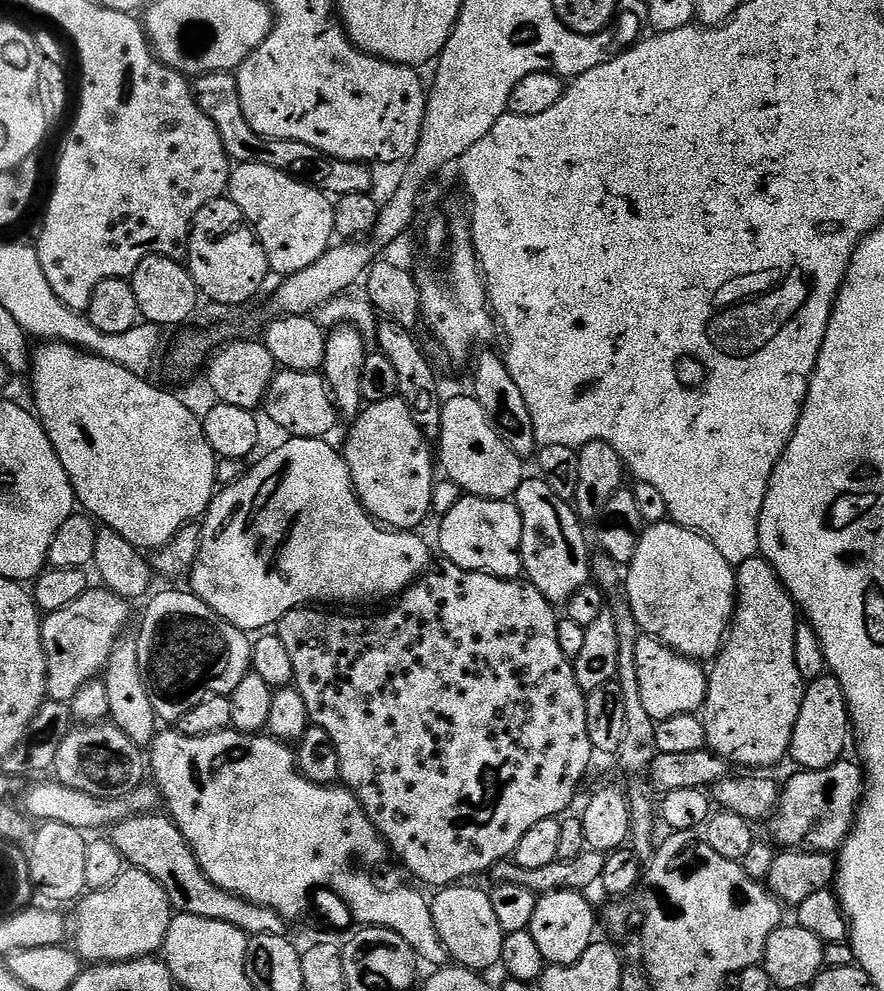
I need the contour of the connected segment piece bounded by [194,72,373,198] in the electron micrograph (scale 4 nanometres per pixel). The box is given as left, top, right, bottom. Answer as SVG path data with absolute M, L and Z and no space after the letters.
M211 72L205 76L197 76L194 80L194 91L198 106L206 114L206 118L214 122L222 138L222 146L229 161L236 164L274 166L274 170L282 170L287 176L304 181L329 198L339 198L346 194L369 194L373 191L373 169L359 160L334 158L314 146L306 146L306 142L267 140L266 137L259 136L246 122L246 114L242 114L242 102L233 73Z

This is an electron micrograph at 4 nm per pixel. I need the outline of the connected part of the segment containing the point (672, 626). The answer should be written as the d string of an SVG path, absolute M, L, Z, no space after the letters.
M671 519L664 520L661 524L647 525L644 533L640 535L638 550L634 550L632 563L627 565L626 568L626 592L627 588L628 609L634 614L636 625L640 628L643 635L652 636L654 639L662 641L668 648L673 648L680 655L697 662L711 661L719 654L720 648L724 644L724 638L727 636L732 623L732 613L736 611L736 568L730 562L726 562L726 558L722 558L722 554L718 554L718 550L714 550L714 546L705 536L689 528L684 528L680 524L673 524Z

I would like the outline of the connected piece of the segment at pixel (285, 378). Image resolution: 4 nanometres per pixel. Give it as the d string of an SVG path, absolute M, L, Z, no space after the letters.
M287 370L277 371L276 376L270 382L268 393L264 395L263 411L268 411L268 416L281 428L288 432L289 437L301 436L307 440L319 440L331 437L331 432L338 425L338 413L336 404L332 401L332 393L328 391L328 383L324 381L320 372L290 372Z

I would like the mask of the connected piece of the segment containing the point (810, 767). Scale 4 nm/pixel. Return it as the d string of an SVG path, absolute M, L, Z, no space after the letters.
M825 674L816 680L807 681L802 706L798 710L798 722L794 722L788 747L790 760L810 772L826 770L826 766L834 766L839 760L845 759L844 747L848 744L848 732L850 736L848 703L838 678Z

